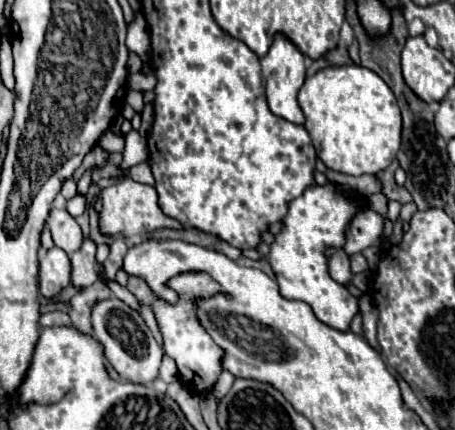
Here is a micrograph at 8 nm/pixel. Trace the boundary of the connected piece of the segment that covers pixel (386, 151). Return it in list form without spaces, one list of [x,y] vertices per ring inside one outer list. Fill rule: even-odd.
[[[343,65],[343,67],[325,67],[317,71],[313,77],[307,77],[303,87],[299,89],[299,107],[305,113],[305,129],[311,135],[317,157],[333,171],[345,175],[375,175],[391,165],[399,147],[401,147],[401,111],[395,101],[393,91],[387,83],[373,73],[371,69],[359,65]]]

